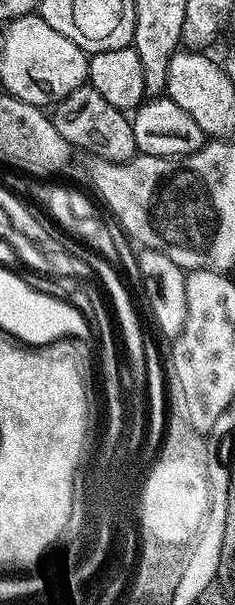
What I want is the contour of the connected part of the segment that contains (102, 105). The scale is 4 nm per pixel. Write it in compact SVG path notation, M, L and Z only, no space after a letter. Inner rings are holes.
M88 83L53 106L52 120L56 131L60 131L60 135L64 135L75 150L82 152L83 149L98 161L121 163L131 161L136 155L138 144L131 118L123 110L112 107L112 103L108 103L108 99L104 99L104 95L100 95L100 91Z

